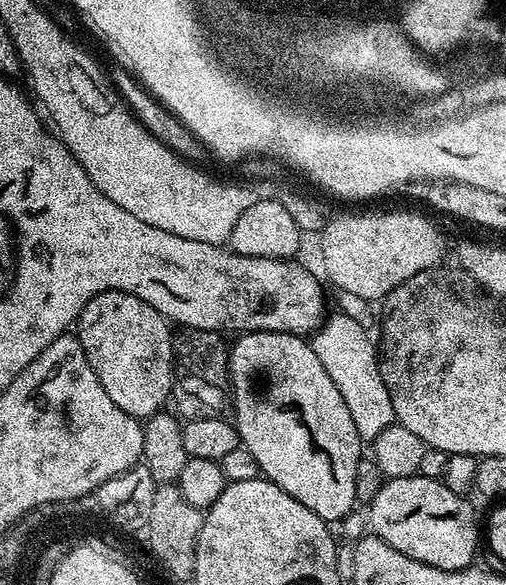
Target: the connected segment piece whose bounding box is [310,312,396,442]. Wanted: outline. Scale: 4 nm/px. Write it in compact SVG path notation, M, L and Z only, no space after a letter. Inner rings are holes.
M340 312L325 317L324 325L311 335L310 343L318 362L322 362L322 370L326 370L330 382L338 386L338 394L342 394L342 402L346 402L346 410L350 410L350 419L354 421L361 441L375 442L378 434L396 419L386 382L380 373L377 345L375 348L356 319Z

